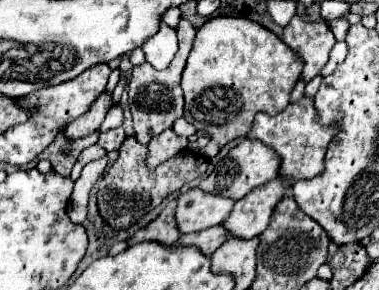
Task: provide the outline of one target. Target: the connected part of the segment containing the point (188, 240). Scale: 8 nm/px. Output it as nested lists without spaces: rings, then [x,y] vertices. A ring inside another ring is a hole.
[[[213,226],[213,228],[201,230],[201,232],[185,234],[173,246],[195,246],[201,250],[201,254],[211,256],[225,240],[229,240],[229,234],[223,230],[223,226]]]

